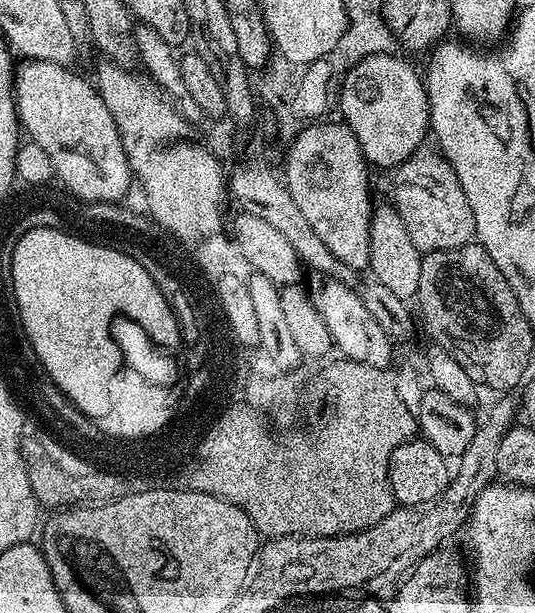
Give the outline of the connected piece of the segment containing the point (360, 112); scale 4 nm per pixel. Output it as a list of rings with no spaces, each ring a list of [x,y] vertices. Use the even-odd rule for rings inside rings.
[[[380,52],[377,56],[372,54],[365,55],[364,59],[358,61],[353,68],[349,69],[343,76],[343,83],[338,89],[338,112],[341,112],[343,123],[347,124],[348,128],[354,134],[354,138],[358,138],[358,146],[362,146],[362,154],[364,159],[368,161],[369,165],[373,169],[376,168],[389,168],[389,170],[395,170],[399,168],[402,162],[406,162],[415,154],[415,152],[421,151],[424,139],[429,139],[430,136],[430,125],[428,122],[428,90],[424,86],[424,82],[421,73],[416,73],[416,68],[411,64],[408,59],[403,55],[400,56],[387,56],[386,53]]]

